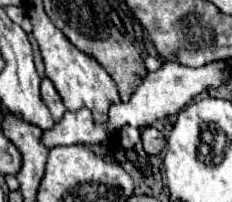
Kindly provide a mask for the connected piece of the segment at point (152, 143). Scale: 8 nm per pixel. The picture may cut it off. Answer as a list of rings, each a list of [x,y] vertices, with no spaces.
[[[148,126],[148,128],[142,130],[142,144],[144,144],[146,154],[160,154],[164,150],[166,138],[154,126]]]

